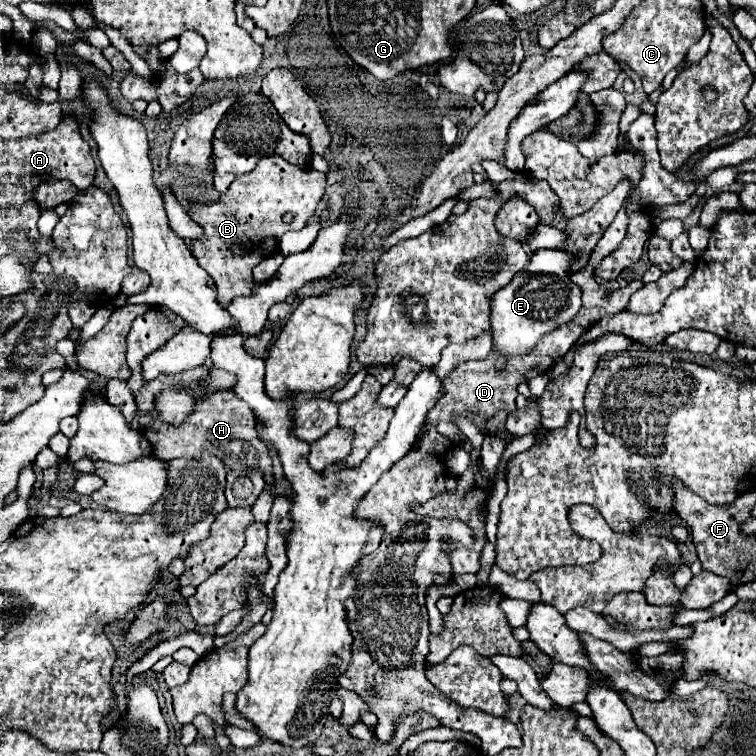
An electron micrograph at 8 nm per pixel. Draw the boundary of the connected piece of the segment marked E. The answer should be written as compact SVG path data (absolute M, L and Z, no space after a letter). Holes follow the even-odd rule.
M540 250L530 258L528 270L520 272L512 280L512 284L504 286L492 298L492 334L494 334L494 348L504 356L526 354L532 350L540 338L548 332L566 324L576 316L582 306L580 288L570 282L568 272L568 254L560 250ZM542 280L558 280L558 286L542 286Z

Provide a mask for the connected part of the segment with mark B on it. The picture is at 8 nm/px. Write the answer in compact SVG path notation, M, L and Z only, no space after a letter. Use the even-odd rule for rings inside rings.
M270 156L260 160L252 172L238 176L226 194L220 194L216 202L188 204L190 218L204 230L204 234L192 242L190 250L198 258L200 266L214 278L218 304L222 308L226 308L236 296L252 294L252 288L256 284L252 276L254 266L276 252L282 234L290 230L302 230L306 226L324 194L324 186L326 174L312 168L298 168L280 156ZM286 212L292 212L296 216L294 222L284 222ZM256 236L264 236L258 246Z

